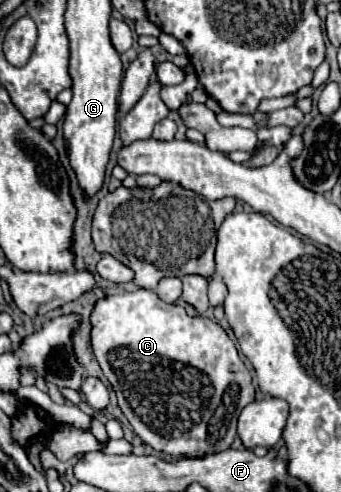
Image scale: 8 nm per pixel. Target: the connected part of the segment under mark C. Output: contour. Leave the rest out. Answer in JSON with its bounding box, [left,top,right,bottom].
[89,288,255,460]

